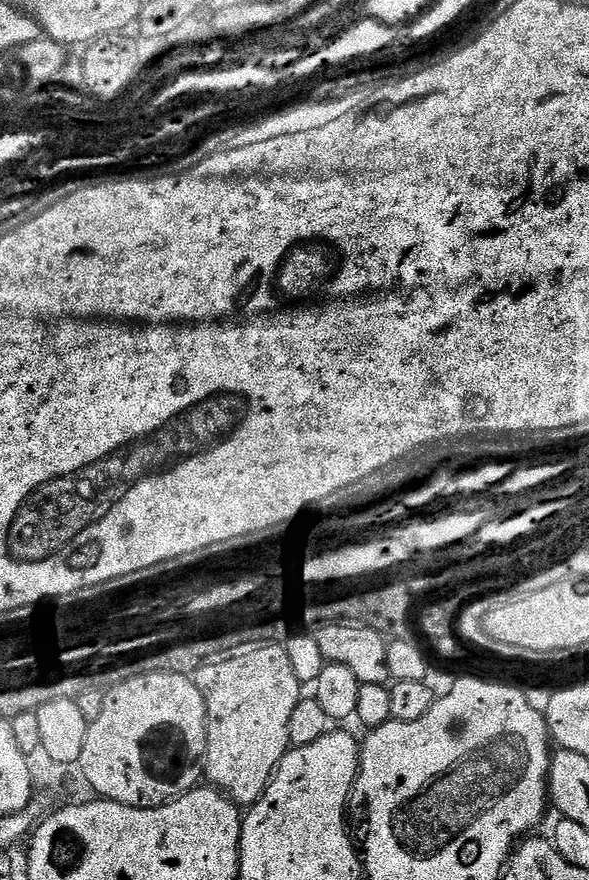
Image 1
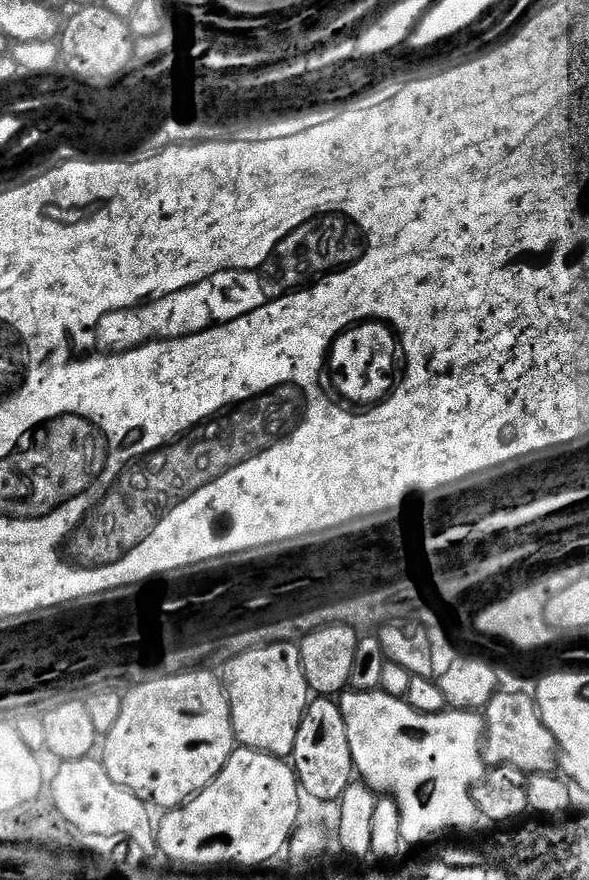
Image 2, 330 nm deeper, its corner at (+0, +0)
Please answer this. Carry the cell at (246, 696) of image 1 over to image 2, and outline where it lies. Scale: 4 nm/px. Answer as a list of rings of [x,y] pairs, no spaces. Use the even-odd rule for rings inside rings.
[[[275,643],[250,649],[226,665],[226,687],[237,745],[271,756],[291,757],[298,726],[310,703],[310,689],[295,643]]]

